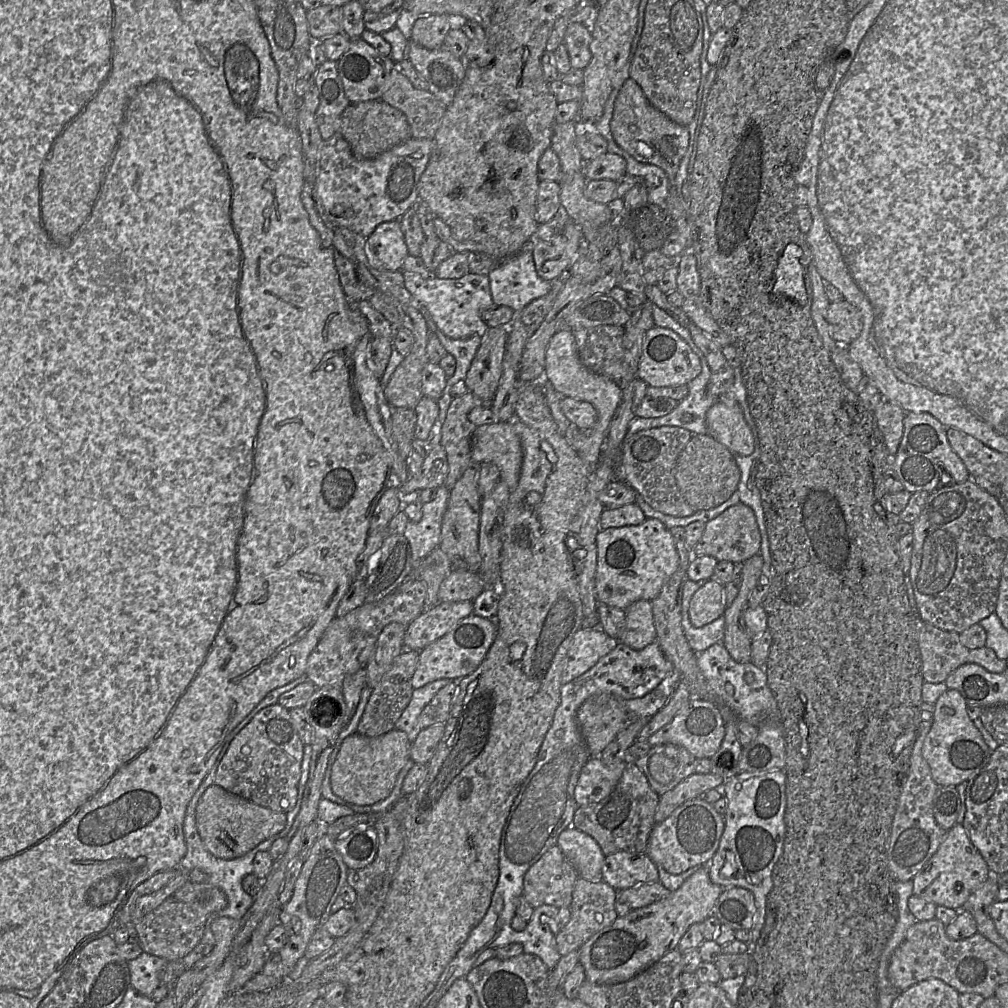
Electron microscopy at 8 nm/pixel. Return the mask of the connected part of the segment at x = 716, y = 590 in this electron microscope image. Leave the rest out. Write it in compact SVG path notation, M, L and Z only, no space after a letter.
M709 579L692 596L689 604L689 619L696 628L701 628L724 616L726 609L724 585Z

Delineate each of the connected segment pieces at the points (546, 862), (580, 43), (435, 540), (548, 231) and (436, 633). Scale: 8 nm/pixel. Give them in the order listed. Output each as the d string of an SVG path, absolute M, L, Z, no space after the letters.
M554 845L526 872L522 897L534 909L541 905L570 907L577 879L574 866Z
M569 23L563 42L568 51L571 67L583 70L591 60L589 28L582 23Z
M445 485L437 488L435 497L422 504L421 519L418 522L409 520L406 524L403 536L408 540L415 566L440 543L442 519L448 498L449 490Z
M562 207L550 221L538 224L536 231L531 235L528 245L526 245L532 251L538 275L549 282L566 276L571 264L581 252L582 239L582 227Z
M473 601L439 602L433 607L426 606L422 613L406 626L404 649L424 649L447 634L459 621L471 615Z

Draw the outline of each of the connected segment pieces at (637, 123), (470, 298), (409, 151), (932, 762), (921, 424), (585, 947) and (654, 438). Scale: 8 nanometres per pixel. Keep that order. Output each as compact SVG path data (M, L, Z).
M628 78L621 86L614 102L610 131L616 144L635 160L664 170L669 181L669 195L665 201L665 208L674 220L683 216L684 200L677 195L674 180L679 163L689 145L687 126L673 122L654 108L646 99L641 87L633 79Z
M404 272L404 284L411 295L413 305L422 314L428 328L436 334L442 346L456 360L455 372L447 378L443 394L437 401L439 406L437 428L444 423L453 401L450 394L452 386L459 380L466 379L482 338L489 328L483 320L483 313L496 305L492 301L488 274L468 273L457 279L441 279L433 274L421 276Z
M340 133L323 142L316 193L329 221L368 237L382 222L399 220L418 199L418 182L434 147L433 139L410 137L371 159L359 159Z
M947 689L934 704L932 726L924 740L922 756L938 786L967 782L988 764L992 751L967 714L967 703L957 690Z
M904 413L904 434L898 451L892 457L895 469L904 490L911 494L920 491L935 491L947 483L963 483L971 479L965 464L951 447L946 428L929 413Z
M709 864L692 874L670 895L642 908L631 910L588 939L579 949L579 964L584 967L586 981L616 984L630 980L649 968L668 952L678 948L679 941L694 923L702 923L713 913L723 888L713 883Z
M661 426L641 430L625 439L620 455L622 478L653 509L675 517L686 517L695 513L682 496L675 469L679 455L690 441L692 434L684 428Z

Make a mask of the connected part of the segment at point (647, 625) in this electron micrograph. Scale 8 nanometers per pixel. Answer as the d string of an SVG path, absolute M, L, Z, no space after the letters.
M638 600L625 610L625 625L618 642L634 650L657 642L650 601Z

